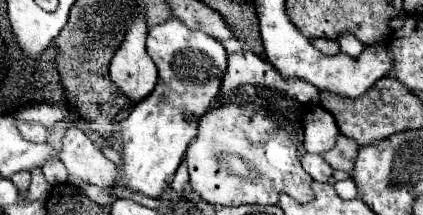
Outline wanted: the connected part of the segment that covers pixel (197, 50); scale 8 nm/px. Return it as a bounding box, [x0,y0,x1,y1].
[114,17,226,197]

